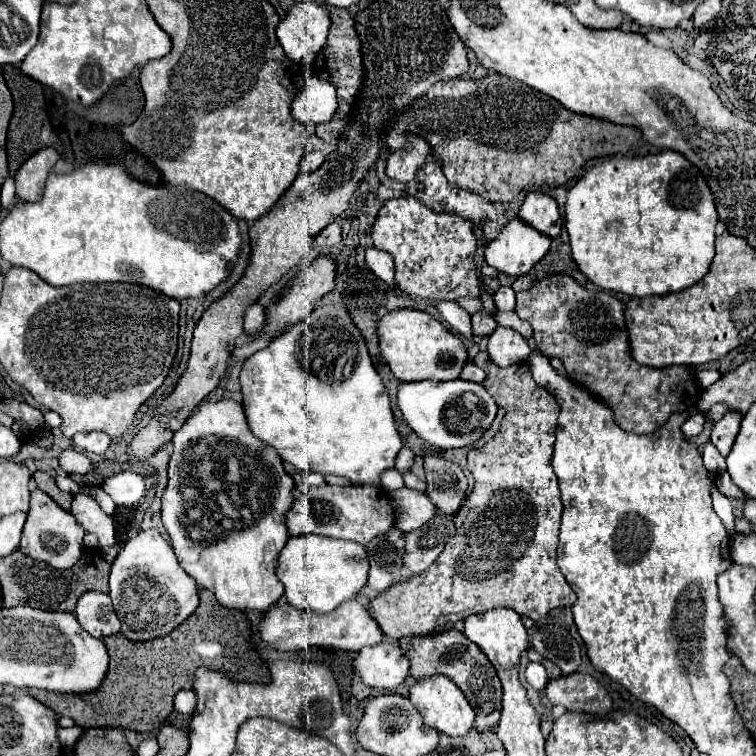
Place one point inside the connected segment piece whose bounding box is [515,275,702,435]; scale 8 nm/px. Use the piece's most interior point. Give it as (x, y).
(586, 329)

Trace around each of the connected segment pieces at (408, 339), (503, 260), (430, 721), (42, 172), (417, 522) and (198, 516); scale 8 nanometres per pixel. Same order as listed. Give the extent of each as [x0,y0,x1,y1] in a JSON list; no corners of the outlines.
[[378,309,468,383],[486,219,552,277],[410,675,474,737],[16,147,58,201],[390,487,436,533],[162,401,294,613]]

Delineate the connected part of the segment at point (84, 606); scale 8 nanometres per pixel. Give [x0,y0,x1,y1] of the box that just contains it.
[76,593,120,637]

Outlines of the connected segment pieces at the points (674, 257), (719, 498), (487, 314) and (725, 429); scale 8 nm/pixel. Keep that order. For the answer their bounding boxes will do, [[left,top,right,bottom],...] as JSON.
[[564,151,718,297],[712,485,736,535],[472,293,496,337],[712,409,742,457]]

